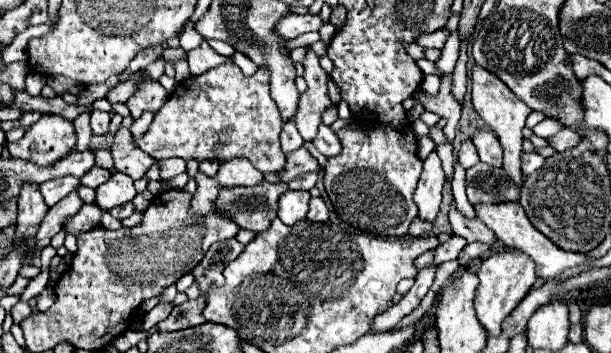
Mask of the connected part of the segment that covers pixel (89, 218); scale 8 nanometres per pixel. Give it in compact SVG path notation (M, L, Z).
M84 204L83 208L73 218L67 218L63 222L63 228L67 230L67 234L79 236L79 234L83 234L83 232L99 226L99 220L101 220L103 214L105 214L105 210L97 208L95 204Z

